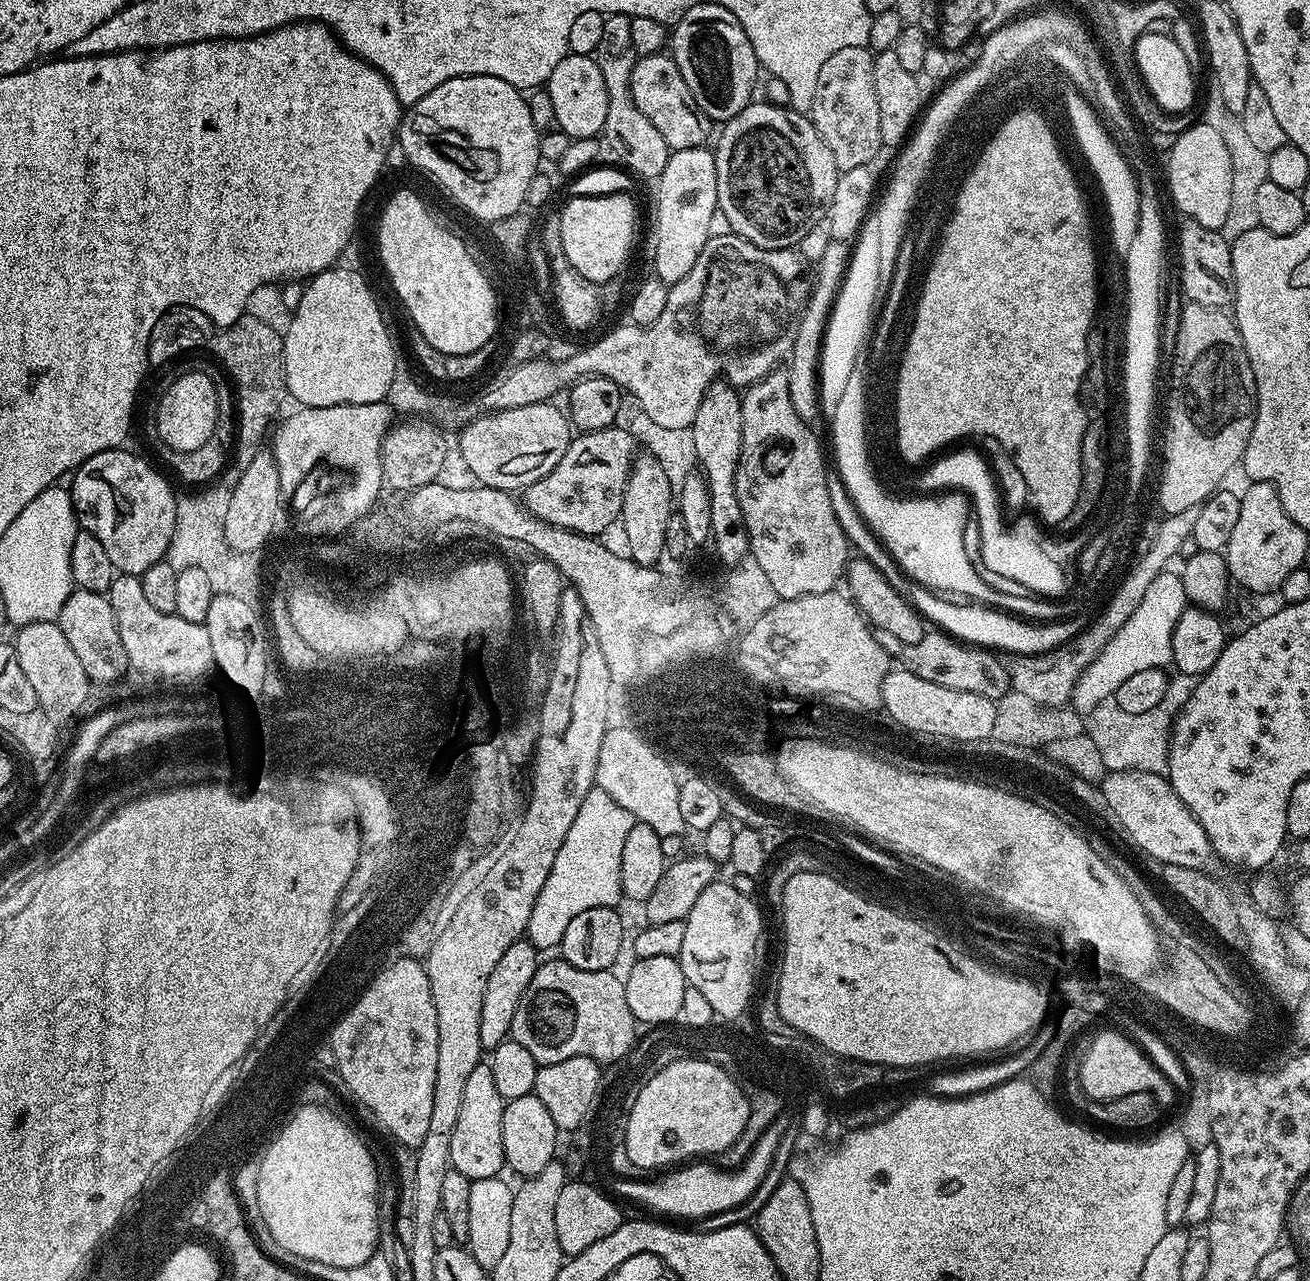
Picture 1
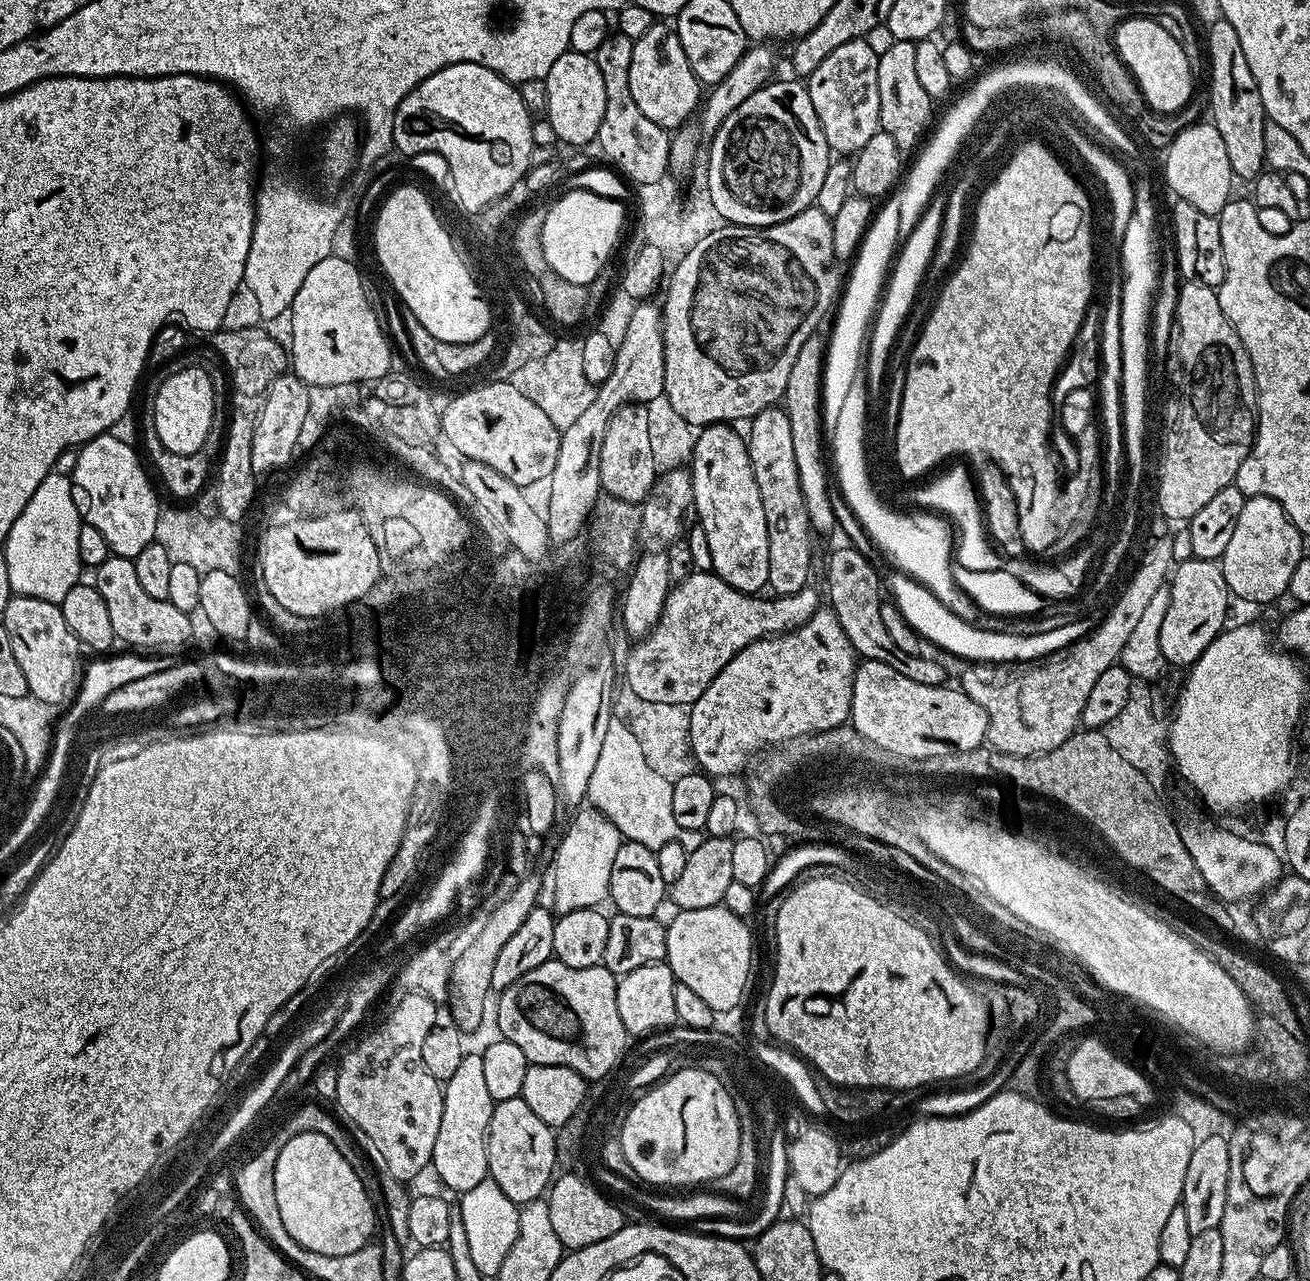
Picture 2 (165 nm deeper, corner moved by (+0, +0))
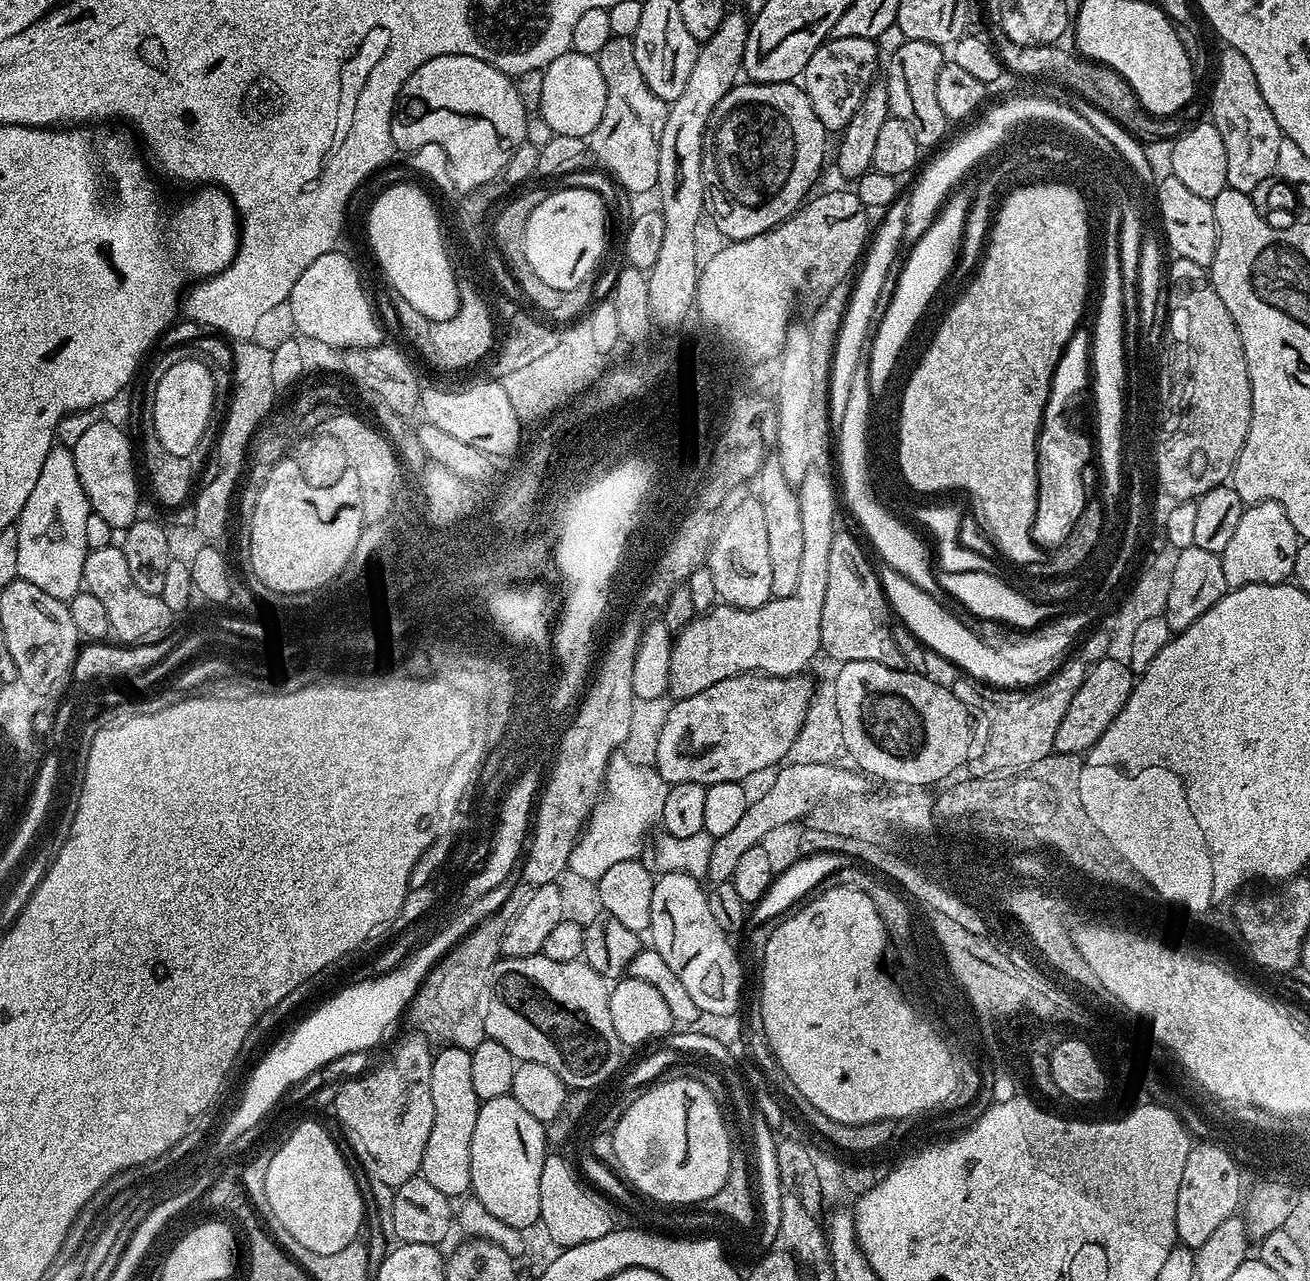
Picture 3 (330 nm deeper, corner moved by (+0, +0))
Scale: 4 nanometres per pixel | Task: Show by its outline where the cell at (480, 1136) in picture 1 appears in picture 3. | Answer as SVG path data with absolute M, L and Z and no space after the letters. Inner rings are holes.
M441 1047L433 1055L430 1070L430 1098L434 1098L434 1126L426 1142L419 1175L426 1178L442 1194L463 1197L472 1187L470 1174L470 1142L474 1138L474 1122L478 1122L481 1101L474 1094L470 1074L471 1051L466 1048Z

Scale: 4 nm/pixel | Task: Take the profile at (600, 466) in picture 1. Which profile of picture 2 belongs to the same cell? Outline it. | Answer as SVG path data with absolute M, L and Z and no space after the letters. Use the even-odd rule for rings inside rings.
M626 404L620 408L606 426L606 438L602 438L600 455L600 486L605 493L624 503L639 504L651 494L658 477L654 466L649 437L649 419L642 404Z

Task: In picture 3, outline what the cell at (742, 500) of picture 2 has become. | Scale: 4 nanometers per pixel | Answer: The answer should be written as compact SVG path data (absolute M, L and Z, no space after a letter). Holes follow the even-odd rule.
M747 498L720 523L712 548L708 552L706 567L714 578L714 590L723 603L736 608L757 608L773 599L770 590L770 550L766 539L766 517L762 515L759 500Z

